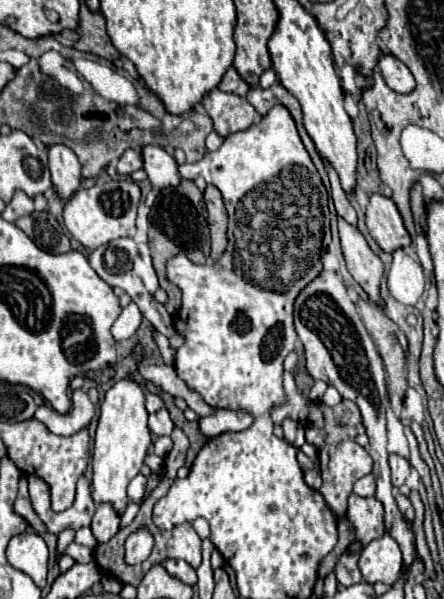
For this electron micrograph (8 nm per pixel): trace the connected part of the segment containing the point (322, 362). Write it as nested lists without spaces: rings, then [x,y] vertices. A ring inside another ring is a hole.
[[[322,271],[310,285],[298,293],[294,301],[294,327],[304,345],[306,369],[316,381],[324,381],[338,389],[342,399],[354,401],[360,409],[362,425],[368,435],[368,447],[374,459],[374,477],[376,477],[376,499],[382,501],[386,511],[386,533],[392,535],[404,555],[404,567],[408,567],[414,559],[414,533],[410,521],[398,511],[396,501],[392,497],[390,483],[390,467],[388,467],[388,451],[386,451],[386,411],[388,411],[388,389],[386,389],[386,373],[382,357],[368,335],[356,305],[350,301],[344,281],[334,271]]]

